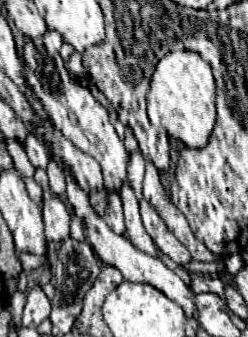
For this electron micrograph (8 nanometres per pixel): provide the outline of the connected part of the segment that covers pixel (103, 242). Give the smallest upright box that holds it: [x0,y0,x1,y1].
[50,151,194,317]

